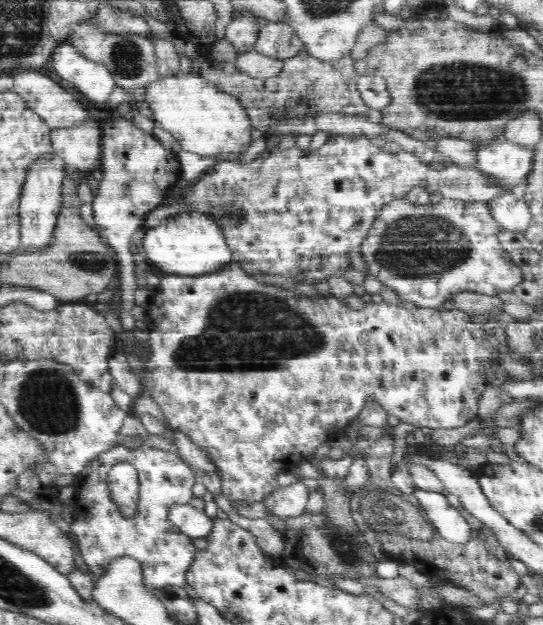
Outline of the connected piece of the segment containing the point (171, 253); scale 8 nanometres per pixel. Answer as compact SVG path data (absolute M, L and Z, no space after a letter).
M184 210L149 229L142 239L145 258L165 274L197 276L218 271L234 260L225 235L212 216Z

